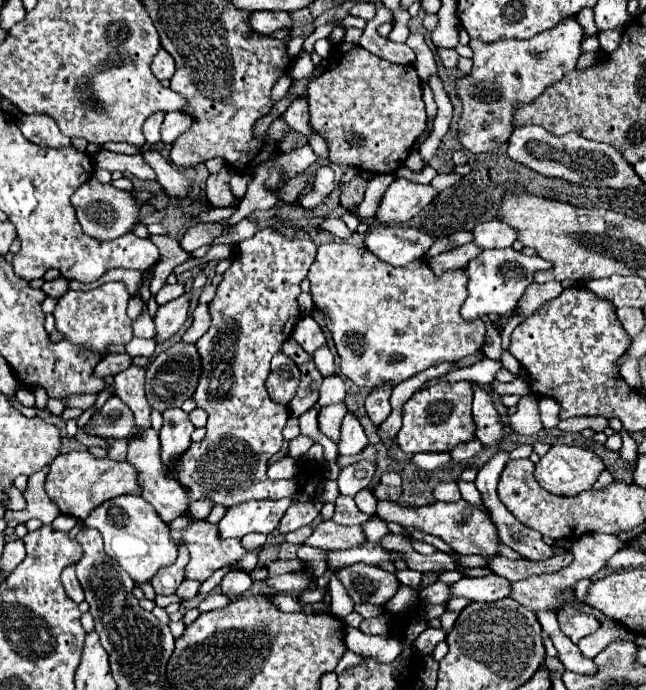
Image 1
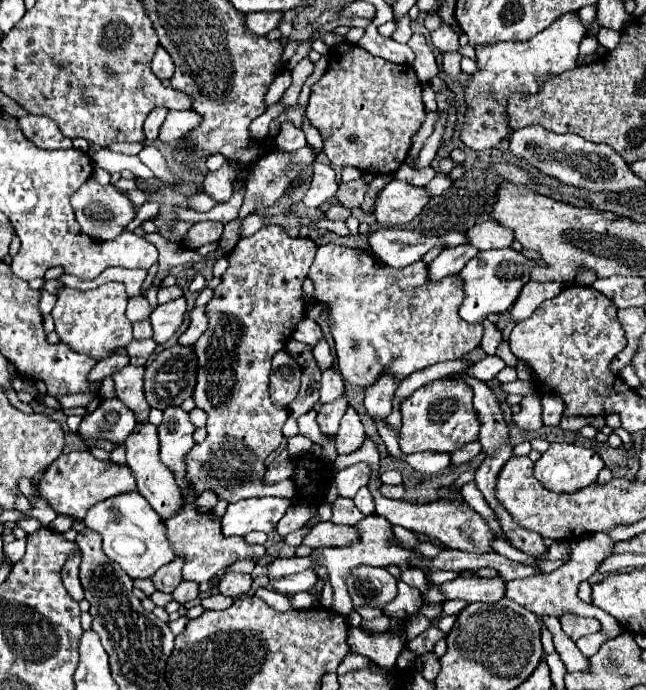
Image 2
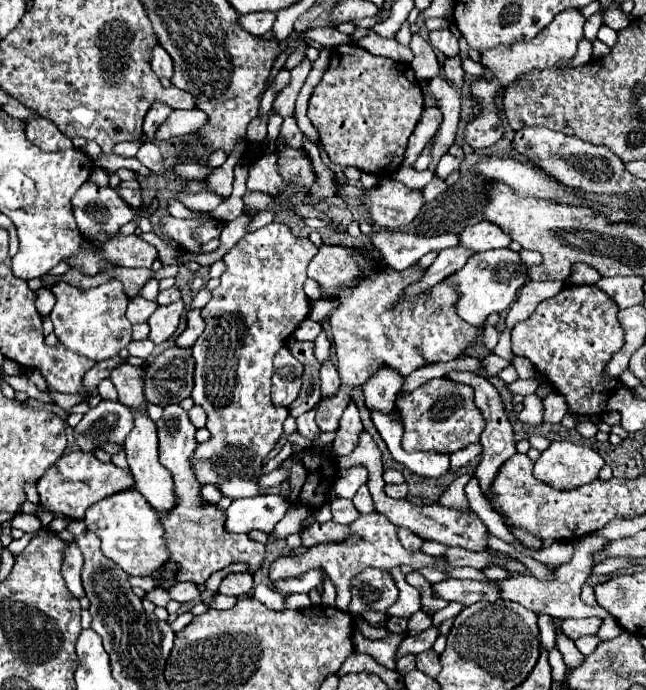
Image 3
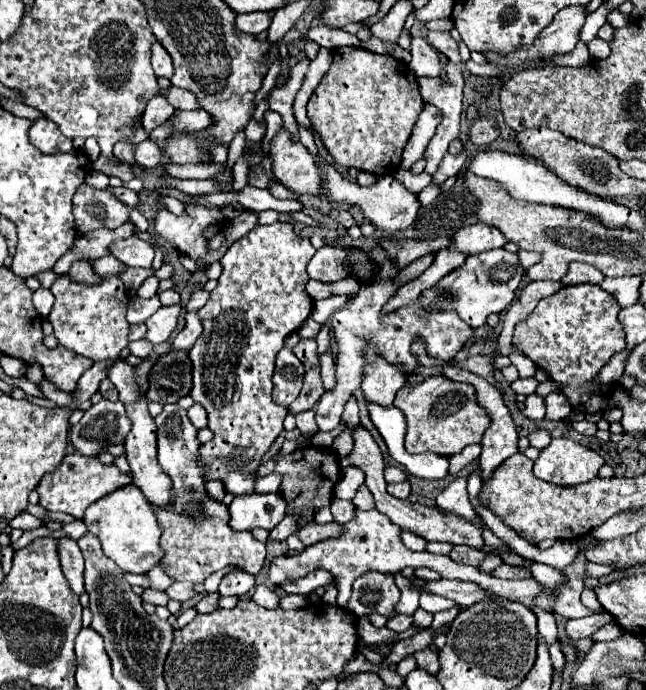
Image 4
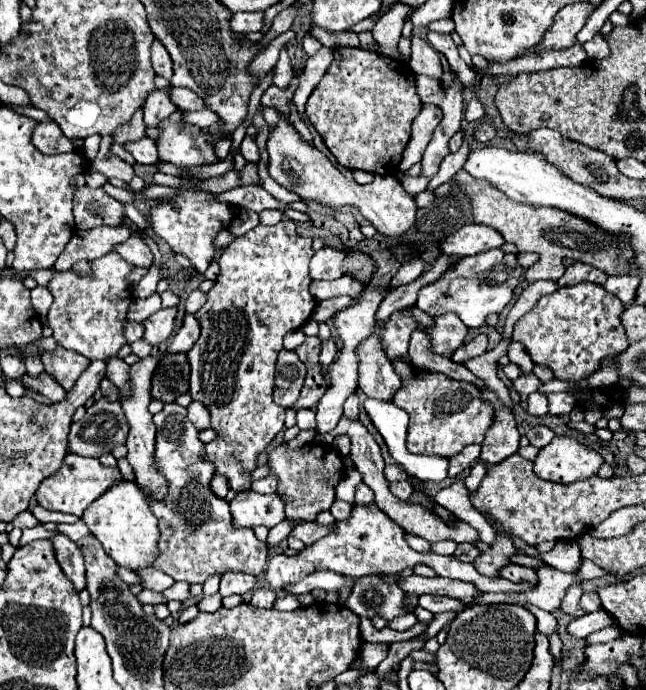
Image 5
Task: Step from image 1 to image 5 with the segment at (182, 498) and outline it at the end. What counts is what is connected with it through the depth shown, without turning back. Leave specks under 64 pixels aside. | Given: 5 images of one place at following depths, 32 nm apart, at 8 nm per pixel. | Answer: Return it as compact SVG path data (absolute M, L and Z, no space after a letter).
M148 356L142 358L138 364L132 364L130 368L130 382L132 382L132 396L128 400L122 400L122 408L126 412L128 424L130 424L130 432L126 438L126 448L128 448L128 462L134 470L134 482L144 490L146 496L154 498L154 500L164 500L164 496L168 496L168 480L164 480L164 476L160 474L160 470L156 468L154 462L154 444L156 444L156 426L152 422L152 414L148 410L150 404L150 378L152 372L156 370L158 362L162 356Z

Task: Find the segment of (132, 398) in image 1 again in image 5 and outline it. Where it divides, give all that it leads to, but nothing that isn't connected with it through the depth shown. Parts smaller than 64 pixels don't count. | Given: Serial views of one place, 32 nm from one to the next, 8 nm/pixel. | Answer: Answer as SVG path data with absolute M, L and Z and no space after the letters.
M110 358L108 360L106 378L110 378L116 384L116 388L120 390L120 396L128 396L128 392L130 392L130 384L128 384L128 364L124 360Z

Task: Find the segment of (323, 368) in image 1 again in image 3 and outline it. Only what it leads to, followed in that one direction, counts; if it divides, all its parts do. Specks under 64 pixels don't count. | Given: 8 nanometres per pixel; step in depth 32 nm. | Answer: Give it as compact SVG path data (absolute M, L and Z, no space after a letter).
M324 332L316 338L316 348L314 348L314 354L318 356L320 364L324 364L326 360L330 360L330 342L328 342L328 338L326 338L326 334L324 334Z

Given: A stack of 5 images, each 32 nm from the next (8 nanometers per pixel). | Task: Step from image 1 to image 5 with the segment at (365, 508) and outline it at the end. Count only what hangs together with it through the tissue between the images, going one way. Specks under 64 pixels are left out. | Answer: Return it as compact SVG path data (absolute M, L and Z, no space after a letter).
M362 482L358 484L356 488L356 498L354 498L354 504L372 504L374 502L374 496L372 496L372 490Z

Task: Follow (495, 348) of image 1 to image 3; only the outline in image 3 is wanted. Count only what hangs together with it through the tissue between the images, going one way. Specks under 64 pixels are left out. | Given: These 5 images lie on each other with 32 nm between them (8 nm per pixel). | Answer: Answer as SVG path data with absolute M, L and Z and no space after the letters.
M486 322L486 324L484 324L484 336L482 336L482 344L486 346L486 350L488 350L488 352L494 352L498 340L500 340L500 332L498 332L492 324Z

